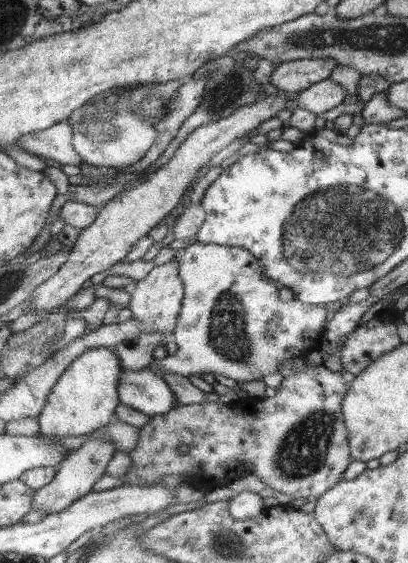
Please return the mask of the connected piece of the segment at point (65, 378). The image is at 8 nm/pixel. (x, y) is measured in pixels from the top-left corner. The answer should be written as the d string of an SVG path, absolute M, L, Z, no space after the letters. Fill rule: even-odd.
M100 346L76 358L54 387L49 405L40 416L41 435L80 437L108 427L116 420L118 407L122 405L120 381L125 370L122 356L112 346Z

